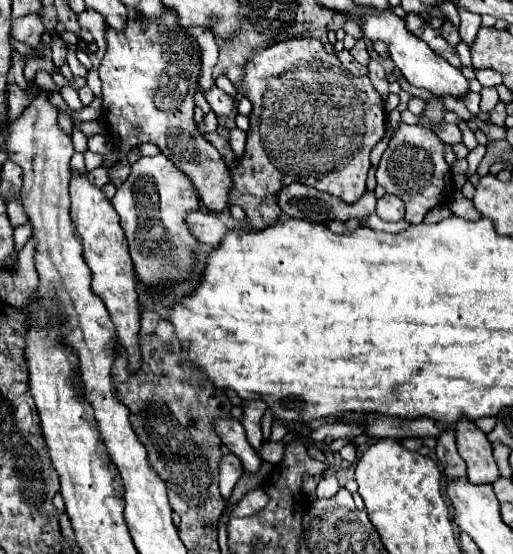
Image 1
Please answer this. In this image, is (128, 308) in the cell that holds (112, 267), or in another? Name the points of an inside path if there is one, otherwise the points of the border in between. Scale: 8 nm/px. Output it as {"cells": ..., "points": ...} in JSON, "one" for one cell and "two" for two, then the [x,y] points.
{"cells":"one","points":[[114,282]]}

